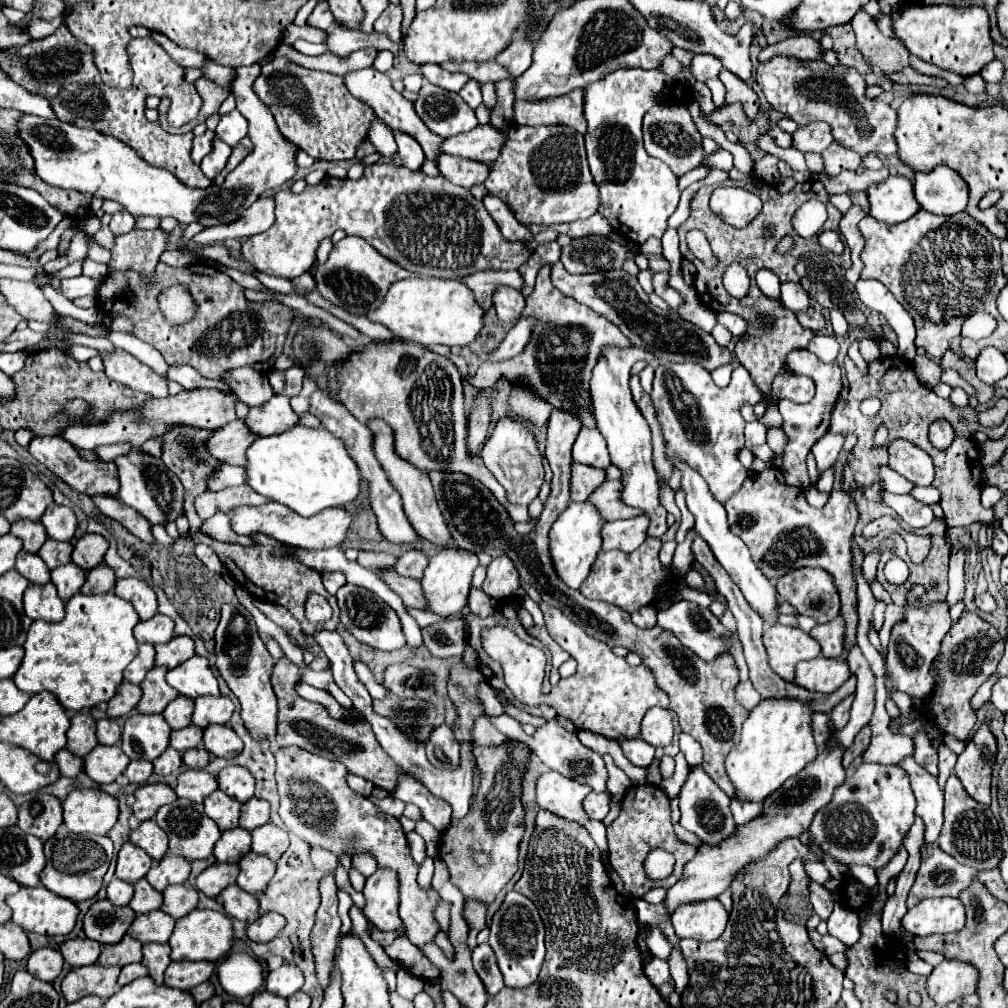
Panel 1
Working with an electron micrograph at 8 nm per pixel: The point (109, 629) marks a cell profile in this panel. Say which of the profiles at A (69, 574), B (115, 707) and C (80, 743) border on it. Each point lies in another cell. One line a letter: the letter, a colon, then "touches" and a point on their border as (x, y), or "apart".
A: touches (72, 596)
B: touches (116, 691)
C: touches (80, 711)

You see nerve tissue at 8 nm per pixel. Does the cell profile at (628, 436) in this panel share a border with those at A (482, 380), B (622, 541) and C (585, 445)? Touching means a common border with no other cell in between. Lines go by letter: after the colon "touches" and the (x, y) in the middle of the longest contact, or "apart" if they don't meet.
A: touches (591, 374)
B: touches (649, 523)
C: touches (606, 443)

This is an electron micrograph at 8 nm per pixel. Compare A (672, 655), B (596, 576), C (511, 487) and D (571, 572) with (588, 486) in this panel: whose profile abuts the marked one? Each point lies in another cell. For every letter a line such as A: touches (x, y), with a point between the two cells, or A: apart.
A: touches (570, 481)
B: apart
C: apart
D: touches (579, 501)

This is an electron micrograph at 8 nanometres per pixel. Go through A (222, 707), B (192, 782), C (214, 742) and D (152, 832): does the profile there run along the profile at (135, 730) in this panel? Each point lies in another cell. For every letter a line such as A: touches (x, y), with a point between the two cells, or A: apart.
A: apart
B: apart
C: apart
D: apart

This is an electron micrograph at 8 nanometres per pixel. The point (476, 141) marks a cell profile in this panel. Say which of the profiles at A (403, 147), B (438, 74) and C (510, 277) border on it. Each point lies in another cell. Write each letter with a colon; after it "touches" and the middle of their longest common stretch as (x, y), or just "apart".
A: apart
B: apart
C: apart

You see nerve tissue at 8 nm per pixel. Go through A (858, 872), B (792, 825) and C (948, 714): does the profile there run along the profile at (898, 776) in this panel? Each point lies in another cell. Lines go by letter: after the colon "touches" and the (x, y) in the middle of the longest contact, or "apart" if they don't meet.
A: touches (863, 864)
B: touches (827, 804)
C: apart

